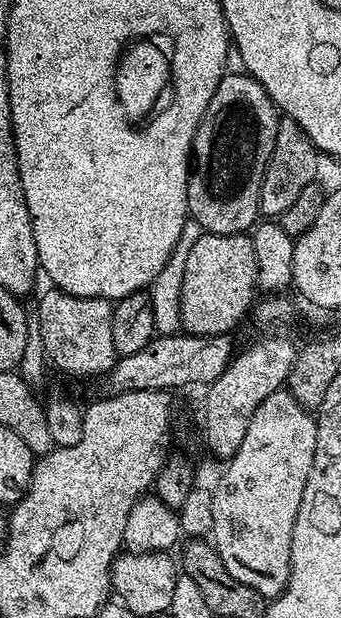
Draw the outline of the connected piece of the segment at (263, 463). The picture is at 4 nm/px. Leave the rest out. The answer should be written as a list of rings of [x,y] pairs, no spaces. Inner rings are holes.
[[[280,389],[269,393],[261,405],[257,405],[257,413],[249,420],[249,430],[245,433],[245,438],[241,440],[241,449],[237,449],[235,456],[226,460],[223,476],[219,479],[219,484],[213,487],[211,496],[213,497],[213,529],[209,539],[215,551],[221,557],[225,569],[237,577],[237,581],[249,585],[249,589],[257,589],[269,601],[276,599],[287,587],[289,573],[291,572],[291,546],[293,545],[293,525],[297,521],[297,509],[301,509],[301,493],[305,493],[305,481],[309,481],[309,469],[313,469],[313,457],[317,449],[317,425],[316,416],[308,408],[301,406],[298,401],[291,396],[290,391]]]

